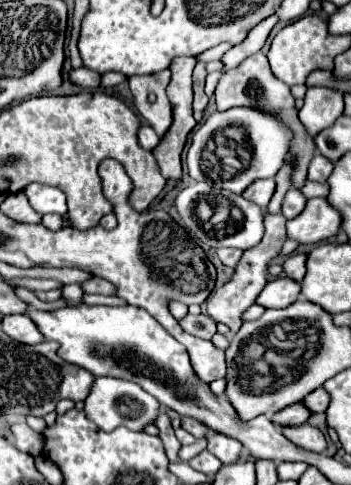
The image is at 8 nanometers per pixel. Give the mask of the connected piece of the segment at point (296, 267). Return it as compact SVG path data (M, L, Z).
M293 254L283 262L283 272L293 282L301 282L305 274L305 254Z

